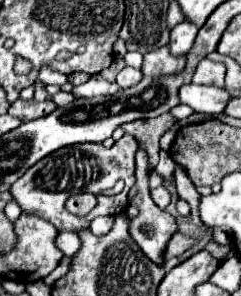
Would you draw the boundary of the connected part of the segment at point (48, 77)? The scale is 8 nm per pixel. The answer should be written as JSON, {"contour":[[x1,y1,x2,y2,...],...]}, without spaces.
{"contour":[[42,68,40,74,38,74,38,80,44,82,44,84,56,84,56,86,62,86,62,84,68,82,68,78,64,74,60,74,52,68]]}

